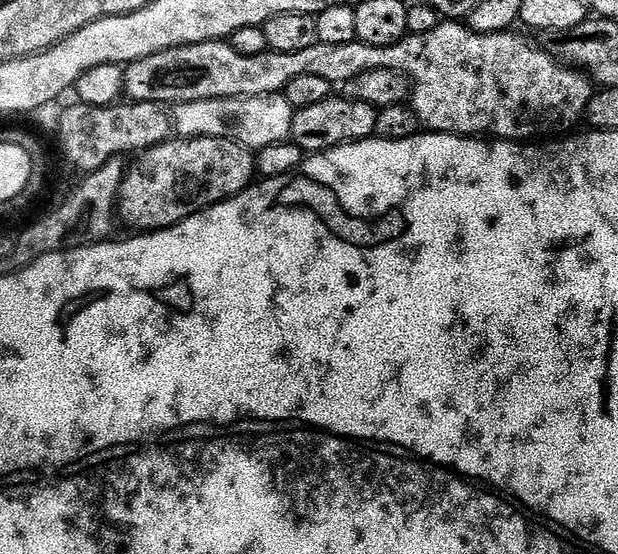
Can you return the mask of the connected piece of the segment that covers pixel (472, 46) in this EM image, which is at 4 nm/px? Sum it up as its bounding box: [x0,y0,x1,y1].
[124,22,594,142]

